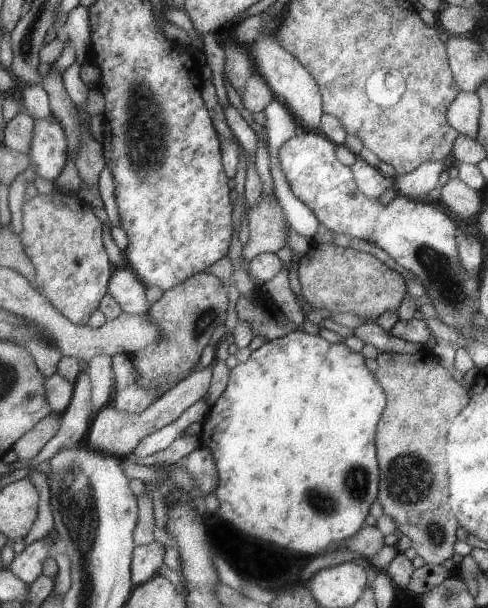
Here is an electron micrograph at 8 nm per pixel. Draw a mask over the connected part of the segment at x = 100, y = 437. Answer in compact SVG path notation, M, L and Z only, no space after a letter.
M217 360L204 367L203 370L191 374L177 383L162 397L159 397L144 413L125 412L118 409L112 402L107 404L94 418L88 434L87 444L92 449L100 450L102 453L109 453L123 460L129 460L132 457L131 452L139 446L139 442L145 436L165 428L171 422L175 422L193 404L197 404L199 400L209 396L216 362Z

